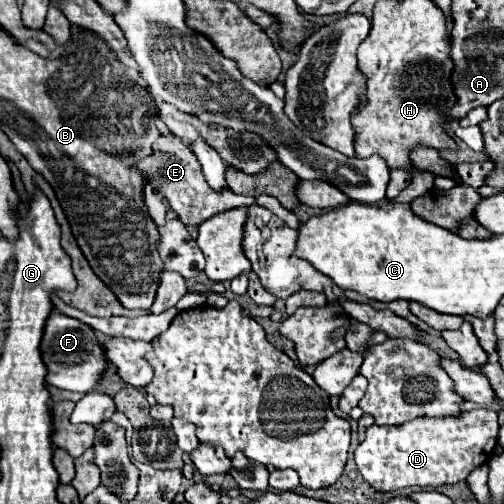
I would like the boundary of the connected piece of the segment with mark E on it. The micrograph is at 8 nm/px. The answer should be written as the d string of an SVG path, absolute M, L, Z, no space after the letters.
M174 136L160 138L154 144L154 154L144 158L142 162L138 162L138 168L144 172L148 182L152 182L156 186L156 190L166 196L172 210L178 214L178 218L186 226L198 226L204 220L208 220L210 216L224 212L224 210L256 204L256 198L252 198L252 196L240 196L240 194L234 194L232 190L224 190L222 194L218 194L216 190L212 190L200 170L196 156L190 152L190 148L180 138L174 138Z

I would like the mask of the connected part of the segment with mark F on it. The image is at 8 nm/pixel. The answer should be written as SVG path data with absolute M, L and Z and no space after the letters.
M54 310L46 320L44 336L40 342L42 360L48 370L46 384L70 392L90 392L106 368L106 358L102 358L102 346L98 346L98 338L98 332L94 332L90 326Z

